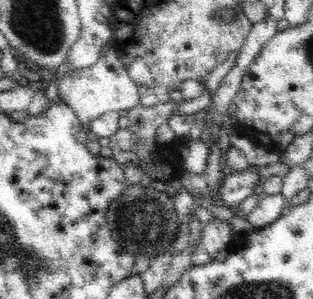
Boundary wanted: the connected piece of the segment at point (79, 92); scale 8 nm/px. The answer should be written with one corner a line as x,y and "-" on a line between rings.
106,44
101,49
98,61
86,69
74,69
66,71
59,77
59,95
68,102
68,107
74,110
77,118
85,129
89,130
90,121
99,115
110,112
123,113
140,103
139,85
132,80
127,67
114,47

